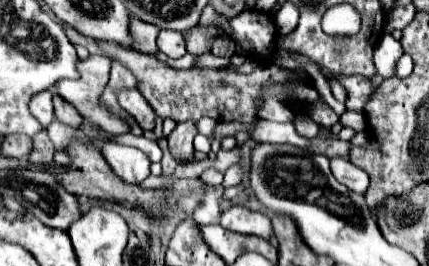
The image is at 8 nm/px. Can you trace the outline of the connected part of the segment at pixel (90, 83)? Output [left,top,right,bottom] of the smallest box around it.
[54,54,130,134]

